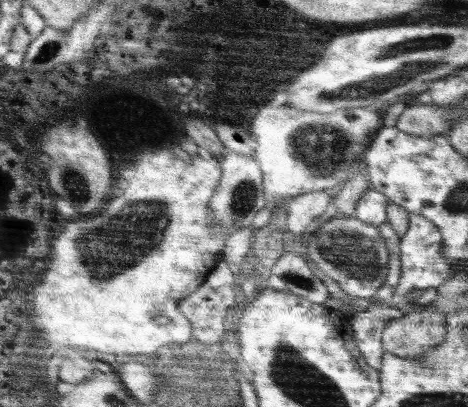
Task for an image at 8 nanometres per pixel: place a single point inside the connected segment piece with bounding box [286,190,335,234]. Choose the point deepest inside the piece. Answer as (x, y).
(301, 211)

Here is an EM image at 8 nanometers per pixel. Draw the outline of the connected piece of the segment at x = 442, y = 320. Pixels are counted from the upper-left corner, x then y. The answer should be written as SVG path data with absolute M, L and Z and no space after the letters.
M408 312L383 329L383 348L408 361L420 359L421 364L422 354L446 341L448 330L446 312Z

